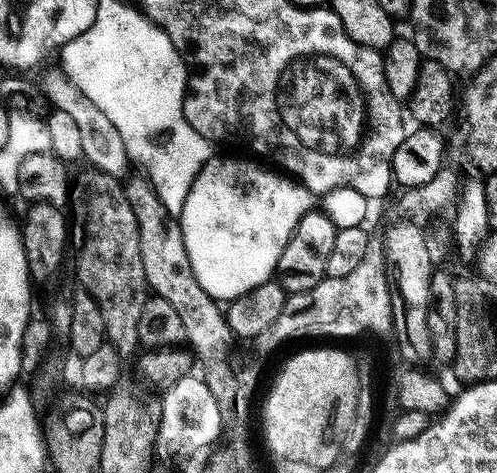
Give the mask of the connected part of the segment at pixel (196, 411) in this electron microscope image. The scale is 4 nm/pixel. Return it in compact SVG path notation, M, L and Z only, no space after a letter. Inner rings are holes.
M198 375L180 379L161 394L157 448L166 457L174 457L177 453L194 455L199 452L197 449L209 450L222 433L222 421L222 408L216 403L216 395L208 391L205 380Z

